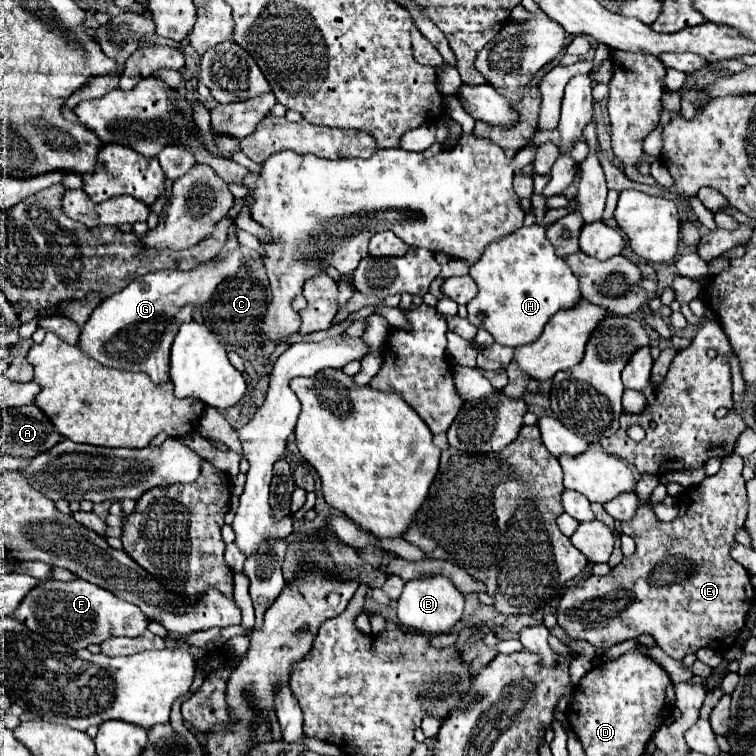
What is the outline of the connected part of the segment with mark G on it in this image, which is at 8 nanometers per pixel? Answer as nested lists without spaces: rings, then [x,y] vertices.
[[[239,249],[225,259],[213,259],[191,271],[155,271],[147,273],[123,291],[103,299],[91,313],[91,319],[83,325],[79,335],[79,347],[91,355],[91,359],[103,363],[103,367],[145,373],[153,383],[169,381],[169,347],[179,331],[179,325],[191,321],[195,307],[203,307],[215,293],[217,285],[237,273],[241,263]]]

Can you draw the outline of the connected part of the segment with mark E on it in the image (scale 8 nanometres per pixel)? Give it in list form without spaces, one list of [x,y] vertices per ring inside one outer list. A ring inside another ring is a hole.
[[[733,453],[725,457],[717,475],[707,477],[701,485],[687,490],[680,497],[679,513],[669,523],[659,521],[649,505],[639,507],[631,521],[621,523],[621,533],[635,541],[637,551],[631,557],[625,557],[615,569],[611,569],[609,575],[591,575],[567,589],[557,605],[559,627],[563,627],[571,639],[587,641],[597,651],[645,633],[653,635],[657,645],[677,661],[681,661],[687,653],[697,653],[703,647],[729,651],[735,645],[739,631],[745,627],[745,617],[755,599],[751,575],[729,555],[731,545],[735,543],[735,533],[743,527],[747,517],[747,491],[741,471],[743,459],[739,455]]]

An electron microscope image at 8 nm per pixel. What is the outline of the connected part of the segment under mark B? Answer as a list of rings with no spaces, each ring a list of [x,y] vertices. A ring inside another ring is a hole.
[[[433,575],[427,579],[407,581],[403,593],[397,601],[397,621],[405,629],[415,629],[421,633],[449,633],[463,615],[463,593],[443,575]]]

